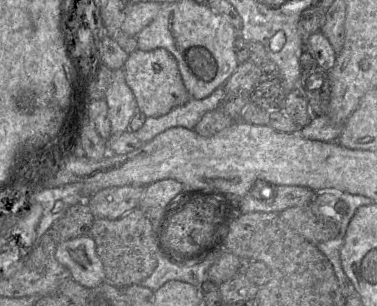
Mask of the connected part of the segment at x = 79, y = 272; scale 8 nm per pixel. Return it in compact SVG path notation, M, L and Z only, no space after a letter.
M80 236L58 243L56 259L70 270L71 278L90 289L105 281L105 271L91 236Z

